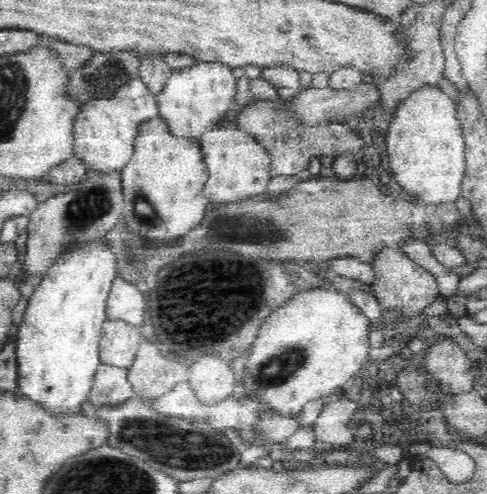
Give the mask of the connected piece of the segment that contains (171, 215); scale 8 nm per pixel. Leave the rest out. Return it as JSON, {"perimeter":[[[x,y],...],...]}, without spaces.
{"perimeter":[[[158,116],[140,124],[138,134],[134,137],[132,144],[131,157],[121,168],[123,201],[125,202],[123,228],[131,236],[140,240],[140,243],[145,243],[147,246],[164,248],[164,246],[176,244],[184,234],[188,234],[194,226],[198,226],[202,222],[202,218],[206,214],[206,207],[210,202],[208,198],[204,198],[204,194],[200,194],[202,186],[208,178],[208,173],[201,161],[198,141],[177,139],[175,136],[168,134],[167,128]]]}

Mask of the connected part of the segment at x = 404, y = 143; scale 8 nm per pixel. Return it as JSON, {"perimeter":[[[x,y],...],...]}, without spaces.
{"perimeter":[[[438,85],[416,87],[396,103],[385,132],[385,152],[391,172],[408,196],[441,207],[458,199],[463,173],[462,135],[455,103]]]}

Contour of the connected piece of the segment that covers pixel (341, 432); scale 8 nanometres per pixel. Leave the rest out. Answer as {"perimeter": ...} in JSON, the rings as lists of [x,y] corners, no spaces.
{"perimeter":[[[340,399],[326,401],[324,409],[315,422],[316,443],[321,447],[343,446],[353,441],[348,422],[357,411],[356,401]]]}

